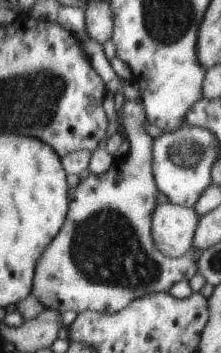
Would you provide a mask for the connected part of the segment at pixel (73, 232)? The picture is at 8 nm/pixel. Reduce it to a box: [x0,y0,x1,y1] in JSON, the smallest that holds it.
[31,99,198,313]

